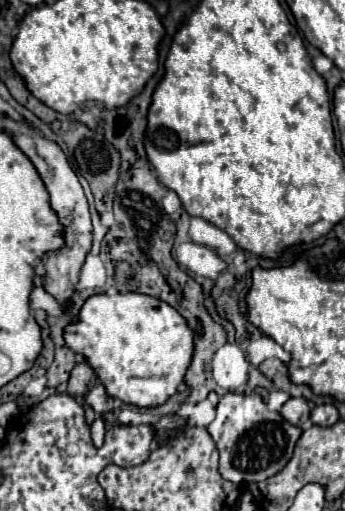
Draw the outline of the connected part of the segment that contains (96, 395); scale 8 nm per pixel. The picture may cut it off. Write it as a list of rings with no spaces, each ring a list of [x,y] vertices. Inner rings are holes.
[[[96,384],[88,394],[86,394],[86,402],[88,406],[94,408],[96,414],[104,414],[104,412],[112,412],[114,410],[114,400],[106,394],[102,384]]]

